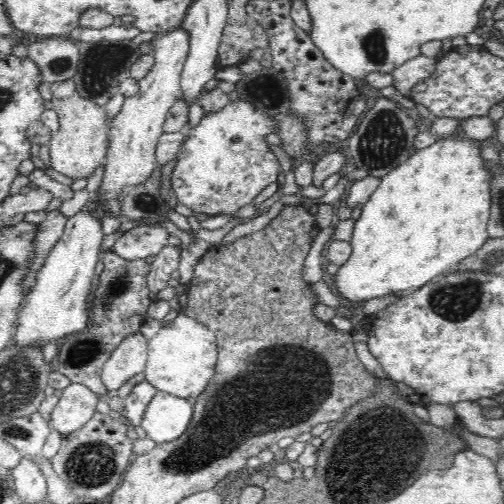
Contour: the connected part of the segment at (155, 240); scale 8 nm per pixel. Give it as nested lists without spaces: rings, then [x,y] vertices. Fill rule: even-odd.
[[[160,224],[138,225],[124,231],[113,245],[114,251],[126,259],[154,256],[168,244],[168,230]]]

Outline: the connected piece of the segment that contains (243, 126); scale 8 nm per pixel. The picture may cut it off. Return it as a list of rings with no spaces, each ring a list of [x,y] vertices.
[[[230,101],[226,106],[223,106],[220,110],[216,112],[206,113],[200,123],[196,126],[189,127],[186,132],[186,139],[181,146],[181,150],[177,152],[176,155],[176,164],[174,164],[174,170],[172,170],[172,176],[170,176],[170,184],[172,184],[172,192],[176,194],[178,198],[178,204],[182,206],[188,206],[192,211],[197,214],[205,214],[206,216],[210,215],[220,215],[220,214],[232,214],[233,212],[238,212],[238,210],[247,204],[252,204],[252,200],[266,188],[266,186],[272,184],[277,179],[277,176],[281,173],[285,173],[288,168],[291,168],[293,165],[290,164],[288,167],[281,164],[281,160],[278,159],[278,154],[275,152],[275,149],[264,141],[264,136],[268,134],[273,134],[271,128],[273,127],[273,120],[271,120],[270,114],[265,114],[265,112],[258,112],[254,110],[254,107],[247,102]]]

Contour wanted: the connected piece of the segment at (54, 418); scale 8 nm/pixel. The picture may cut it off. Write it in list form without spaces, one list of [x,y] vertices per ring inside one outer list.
[[[71,383],[63,390],[58,404],[50,412],[50,422],[47,422],[52,432],[63,436],[84,427],[90,417],[96,412],[98,399],[91,391],[80,384]]]

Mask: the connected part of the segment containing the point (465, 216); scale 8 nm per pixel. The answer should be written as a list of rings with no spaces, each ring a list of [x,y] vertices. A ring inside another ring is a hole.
[[[448,137],[446,139],[440,138],[434,141],[433,144],[426,148],[417,150],[414,154],[411,154],[402,162],[398,164],[396,168],[390,170],[388,174],[384,174],[378,179],[379,183],[377,187],[367,196],[367,199],[361,204],[360,216],[354,220],[354,226],[352,226],[352,234],[350,234],[349,242],[349,255],[345,261],[342,261],[338,266],[329,268],[327,276],[325,278],[328,283],[333,287],[335,294],[339,298],[348,300],[348,302],[362,302],[362,300],[368,300],[370,298],[382,297],[386,294],[394,294],[405,291],[415,291],[426,283],[432,282],[436,278],[440,277],[446,270],[452,265],[455,265],[459,260],[462,260],[472,255],[478,248],[486,242],[489,238],[487,231],[487,218],[489,213],[489,186],[487,180],[489,179],[489,173],[484,167],[484,160],[482,157],[481,146],[479,142],[472,139],[463,137]]]

